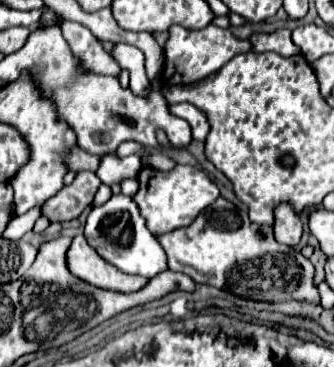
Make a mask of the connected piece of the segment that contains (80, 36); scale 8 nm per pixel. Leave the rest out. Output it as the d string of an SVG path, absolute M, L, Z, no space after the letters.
M64 20L60 24L60 28L62 28L62 36L68 42L72 54L76 60L80 60L80 66L86 72L100 74L100 76L118 76L120 74L120 66L100 46L98 38L92 36L92 32L88 32L86 26Z

